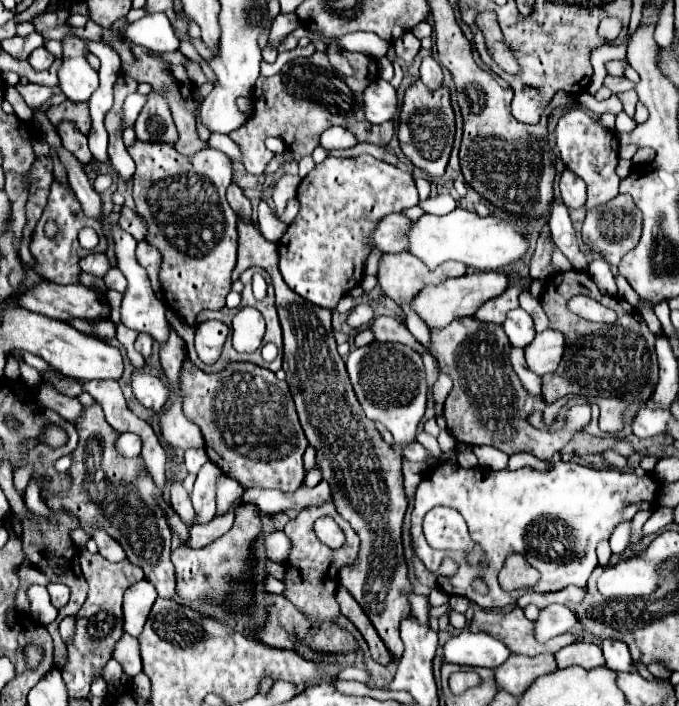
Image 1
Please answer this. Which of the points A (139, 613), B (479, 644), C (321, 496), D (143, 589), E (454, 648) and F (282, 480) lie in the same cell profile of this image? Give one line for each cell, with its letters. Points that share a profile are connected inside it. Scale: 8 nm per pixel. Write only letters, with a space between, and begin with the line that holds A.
A D
B E
C
F

